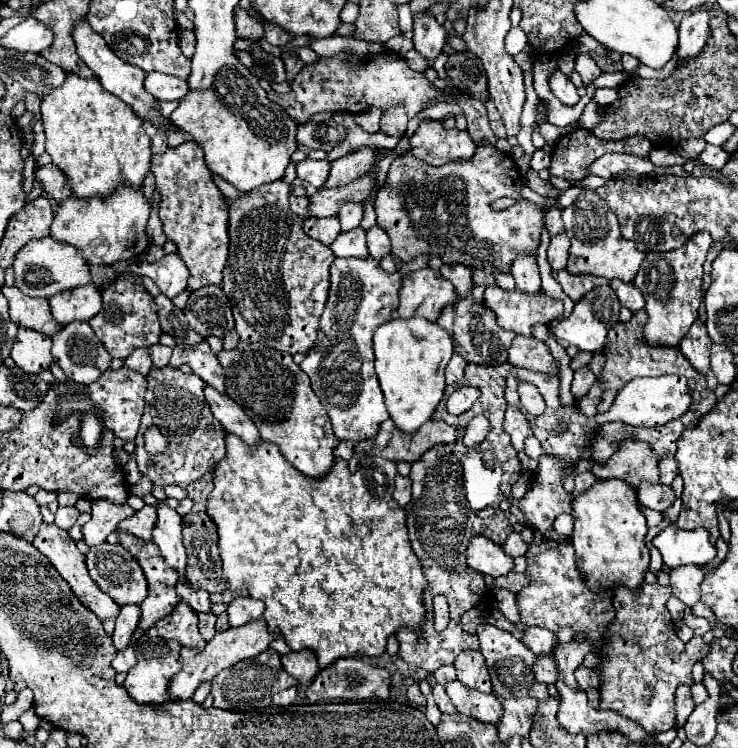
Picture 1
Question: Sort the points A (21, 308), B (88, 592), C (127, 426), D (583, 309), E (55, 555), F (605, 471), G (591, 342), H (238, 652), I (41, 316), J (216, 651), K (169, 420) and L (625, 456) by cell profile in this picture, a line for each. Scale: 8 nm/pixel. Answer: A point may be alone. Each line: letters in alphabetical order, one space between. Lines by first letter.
A I
B E
C
D G
F L
H J
K

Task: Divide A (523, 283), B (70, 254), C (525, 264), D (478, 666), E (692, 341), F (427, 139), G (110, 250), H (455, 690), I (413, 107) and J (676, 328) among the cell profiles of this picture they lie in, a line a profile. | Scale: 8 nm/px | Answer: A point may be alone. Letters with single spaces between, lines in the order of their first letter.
A C
B
D
E
F
G
H
I
J

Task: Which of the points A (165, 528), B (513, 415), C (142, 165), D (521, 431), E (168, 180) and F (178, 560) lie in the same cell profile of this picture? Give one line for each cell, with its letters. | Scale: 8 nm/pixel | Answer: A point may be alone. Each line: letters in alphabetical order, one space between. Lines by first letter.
A F
B D
C
E

